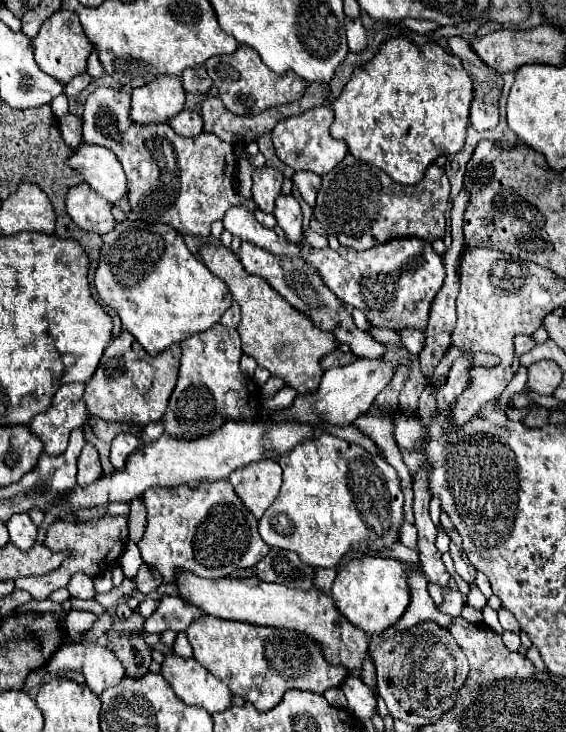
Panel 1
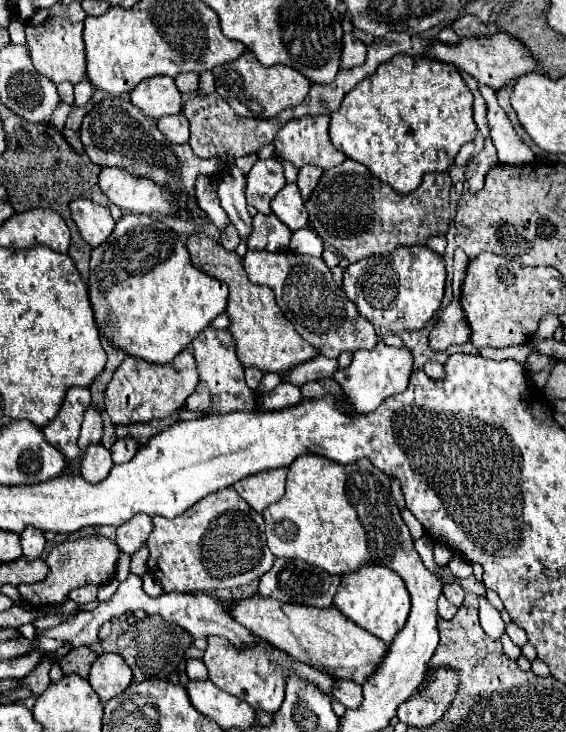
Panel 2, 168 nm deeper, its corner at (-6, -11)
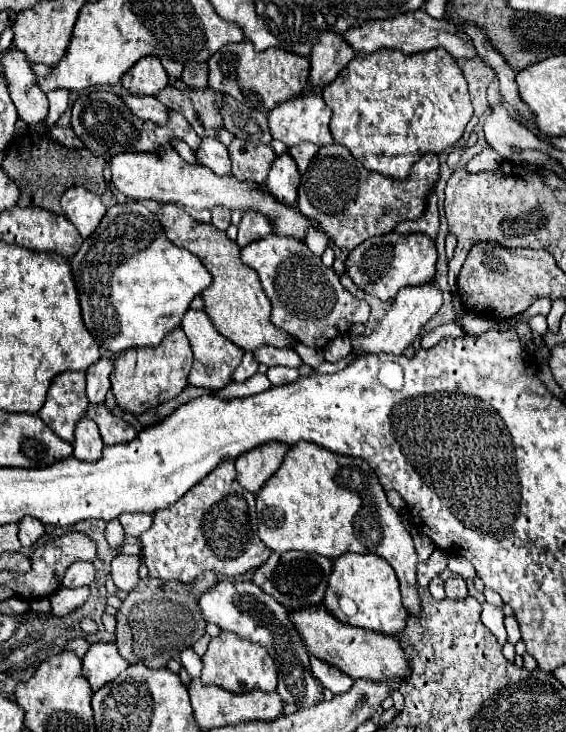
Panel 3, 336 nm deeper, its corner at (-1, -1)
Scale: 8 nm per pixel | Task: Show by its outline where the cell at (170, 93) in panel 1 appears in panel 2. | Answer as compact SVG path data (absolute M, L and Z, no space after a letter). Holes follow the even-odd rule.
M154 76L142 80L132 92L130 100L138 106L148 118L160 120L162 116L172 116L182 110L182 96L174 84L174 78Z

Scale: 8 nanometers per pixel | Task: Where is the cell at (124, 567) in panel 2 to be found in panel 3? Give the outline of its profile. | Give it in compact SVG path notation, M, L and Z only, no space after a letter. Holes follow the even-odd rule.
M117 518L115 520L109 520L107 526L105 526L105 538L107 538L109 546L111 548L119 548L123 544L123 536L125 536L125 532L123 532L121 524L117 522Z

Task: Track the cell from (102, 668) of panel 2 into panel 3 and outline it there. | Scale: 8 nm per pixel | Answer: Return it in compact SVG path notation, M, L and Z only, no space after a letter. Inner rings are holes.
M111 642L91 644L83 656L83 676L91 684L93 692L115 680L129 664L119 656L117 646Z

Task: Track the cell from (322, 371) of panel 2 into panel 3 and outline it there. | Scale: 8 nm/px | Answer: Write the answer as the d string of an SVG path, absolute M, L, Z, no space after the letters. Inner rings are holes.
M261 346L261 348L253 350L253 354L257 356L259 364L267 364L267 366L291 366L291 368L299 368L303 364L301 358L291 348Z

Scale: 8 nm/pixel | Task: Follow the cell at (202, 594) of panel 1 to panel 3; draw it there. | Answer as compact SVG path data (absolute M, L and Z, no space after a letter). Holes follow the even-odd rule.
M323 604L301 608L297 612L291 612L291 616L293 616L291 620L297 626L309 654L339 668L353 680L363 678L363 680L373 680L373 682L391 682L391 686L397 688L405 678L409 678L409 674L411 674L409 658L405 656L405 652L399 646L399 640L395 636L341 624L337 618L327 614Z

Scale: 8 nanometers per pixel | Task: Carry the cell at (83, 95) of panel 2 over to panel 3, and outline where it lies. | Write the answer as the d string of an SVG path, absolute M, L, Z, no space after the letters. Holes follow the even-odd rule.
M59 88L53 92L47 92L47 100L49 100L49 118L45 122L45 128L53 128L53 124L57 122L57 118L65 112L67 108L67 100L69 100L69 92Z

